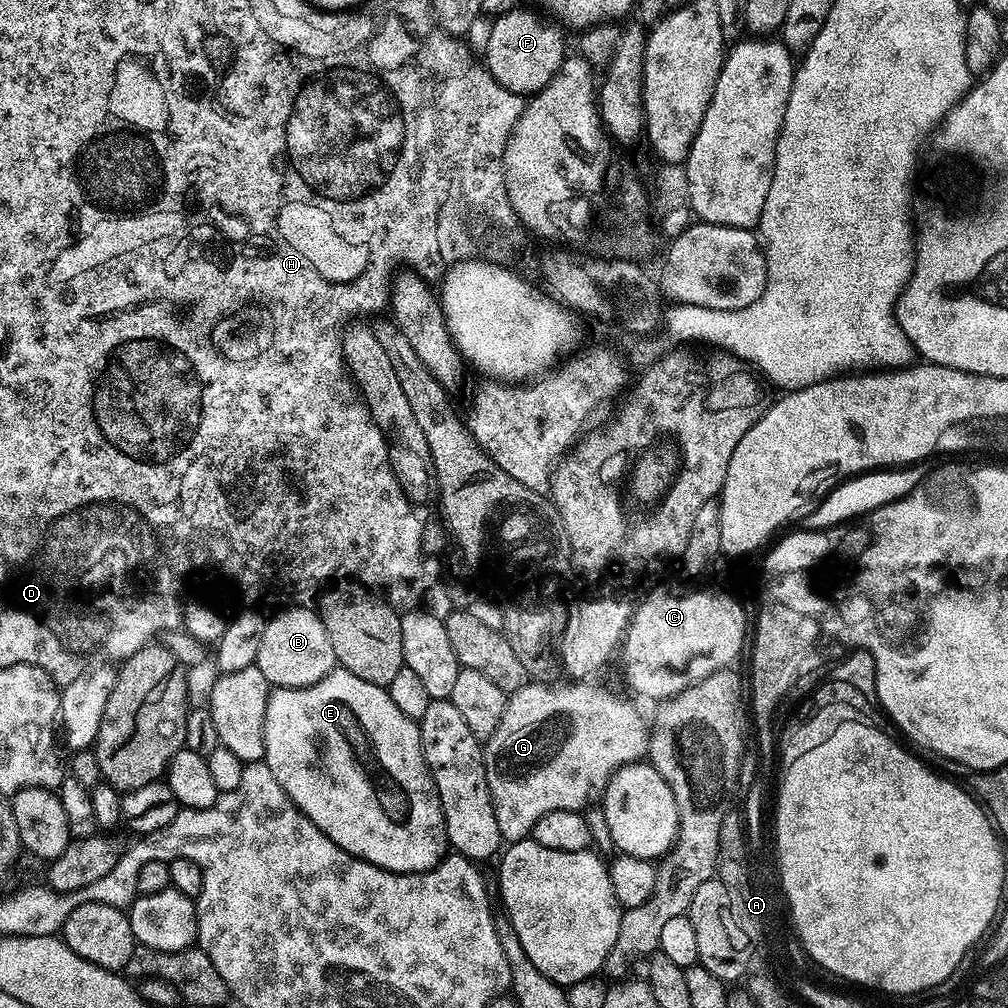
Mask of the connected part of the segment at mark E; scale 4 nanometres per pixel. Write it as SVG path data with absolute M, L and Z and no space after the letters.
M339 666L333 668L330 674L326 674L326 678L314 682L314 686L272 688L268 693L268 705L266 706L263 761L270 766L270 774L274 774L278 786L282 786L282 790L286 790L286 794L296 804L299 812L306 814L306 818L310 818L310 822L314 822L314 826L318 826L318 830L322 830L322 834L326 834L326 838L330 838L330 842L334 842L339 848L349 852L351 856L356 856L360 860L365 860L391 872L428 872L435 864L444 859L446 849L449 847L448 835L444 829L444 815L438 798L438 790L434 786L422 750L420 726L417 721L406 718L406 714L402 714L402 710L398 710L398 706L394 706L387 688L380 688L374 682L366 682L362 678L358 678L358 674L350 674L350 670Z

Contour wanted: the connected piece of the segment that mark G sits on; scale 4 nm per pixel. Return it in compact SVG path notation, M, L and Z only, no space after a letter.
M529 682L518 691L508 696L508 705L504 708L502 722L498 722L498 730L483 745L484 765L486 766L486 782L492 795L492 805L494 806L494 818L498 818L498 830L501 841L515 842L532 835L534 822L542 818L542 814L550 814L550 810L574 810L575 812L587 809L591 800L599 801L602 793L608 787L609 780L620 768L627 767L628 764L635 764L643 761L648 756L650 741L650 724L640 717L640 712L628 700L623 700L620 696L615 696L612 692L607 692L604 688L592 684L596 682L567 682L568 684L535 684Z

